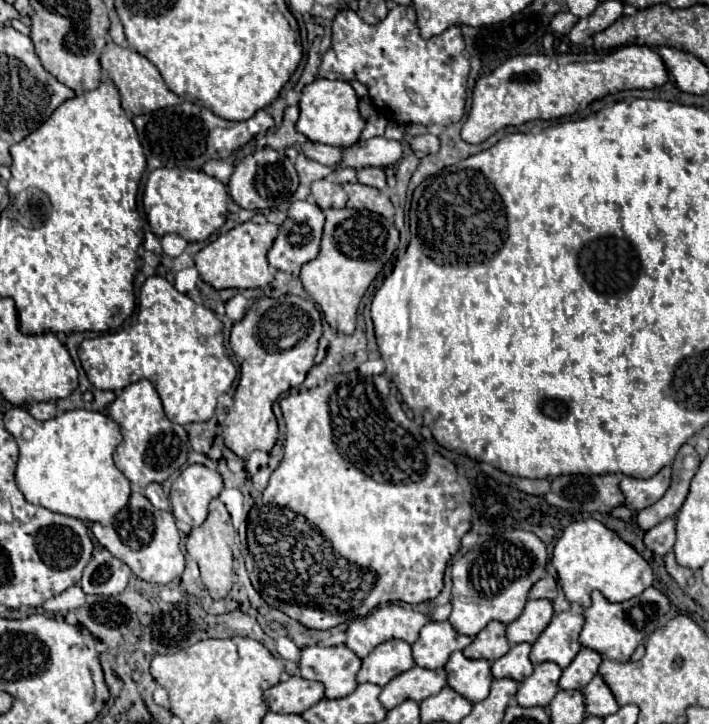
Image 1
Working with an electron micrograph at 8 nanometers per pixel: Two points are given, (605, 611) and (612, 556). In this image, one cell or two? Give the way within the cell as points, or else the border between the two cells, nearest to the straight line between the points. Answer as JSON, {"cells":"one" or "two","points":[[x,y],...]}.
{"cells":"two","points":[[580,610],[590,606],[591,593],[594,590],[599,590],[606,600],[618,603],[640,596],[644,590],[653,585]]}

